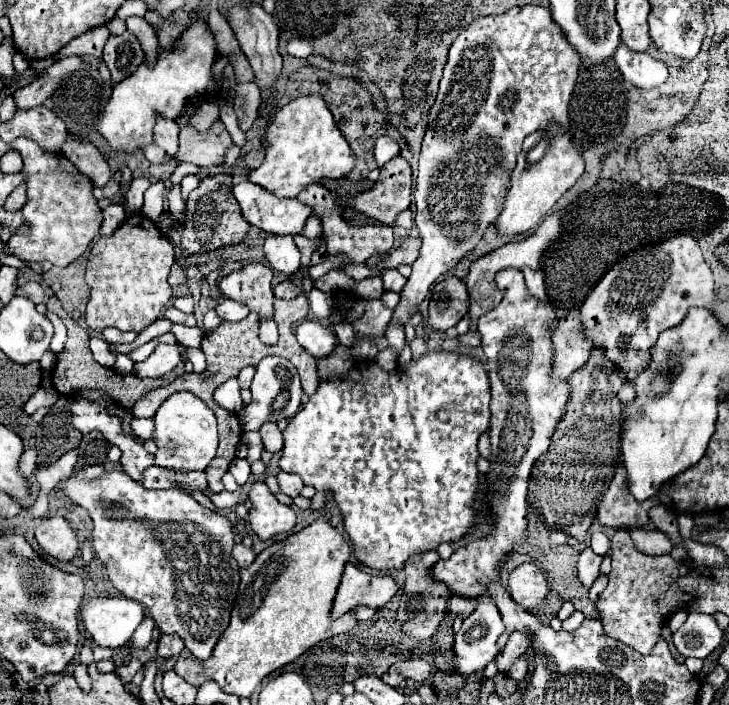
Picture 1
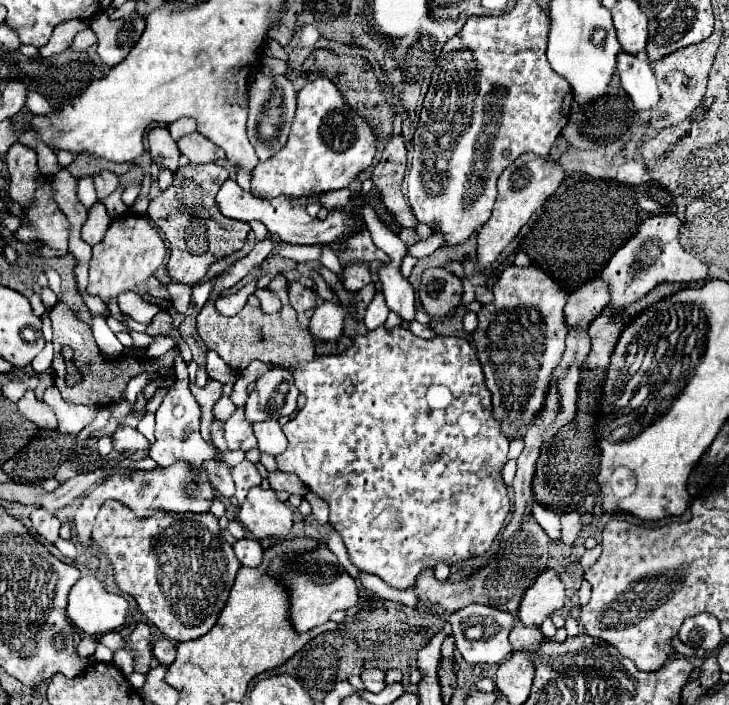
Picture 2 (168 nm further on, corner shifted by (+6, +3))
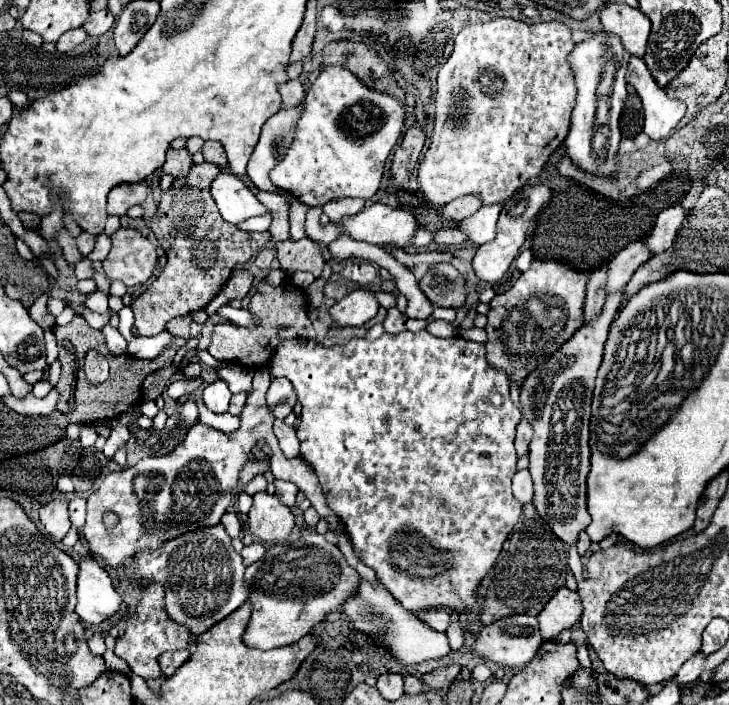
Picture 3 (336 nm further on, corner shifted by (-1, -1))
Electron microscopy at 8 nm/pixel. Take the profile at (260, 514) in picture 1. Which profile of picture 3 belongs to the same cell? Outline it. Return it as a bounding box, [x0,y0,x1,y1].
[248,492,294,544]

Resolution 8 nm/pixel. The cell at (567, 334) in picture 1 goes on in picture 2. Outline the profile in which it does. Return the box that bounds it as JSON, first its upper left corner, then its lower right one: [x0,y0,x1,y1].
[565,278,607,330]

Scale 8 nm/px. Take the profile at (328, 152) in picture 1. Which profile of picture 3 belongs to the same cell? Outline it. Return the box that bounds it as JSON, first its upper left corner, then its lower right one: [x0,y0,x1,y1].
[270,66,406,206]

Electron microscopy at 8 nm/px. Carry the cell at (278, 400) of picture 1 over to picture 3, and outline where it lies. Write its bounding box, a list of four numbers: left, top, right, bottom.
[266,378,296,420]

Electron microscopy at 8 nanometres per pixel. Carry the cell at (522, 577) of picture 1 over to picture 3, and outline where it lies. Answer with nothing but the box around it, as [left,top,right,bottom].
[538,586,582,640]

